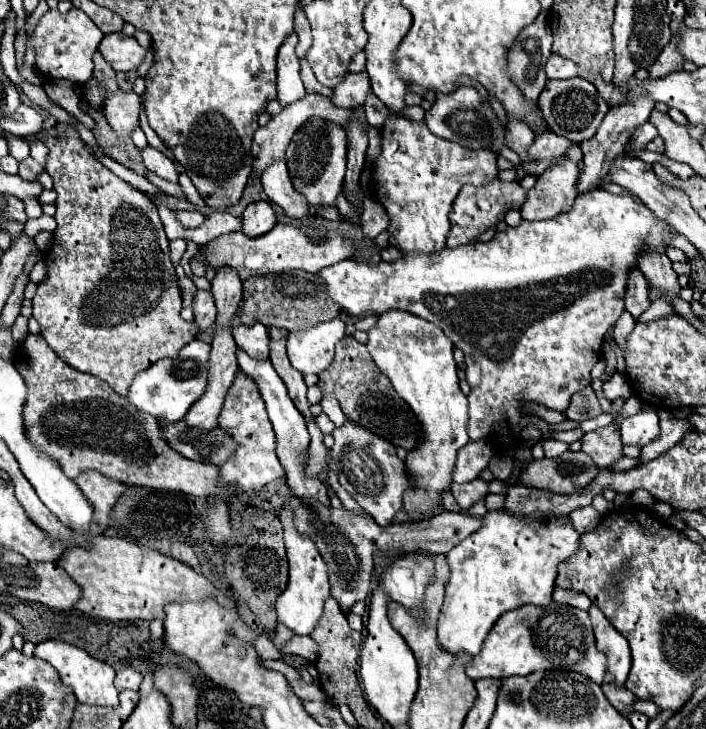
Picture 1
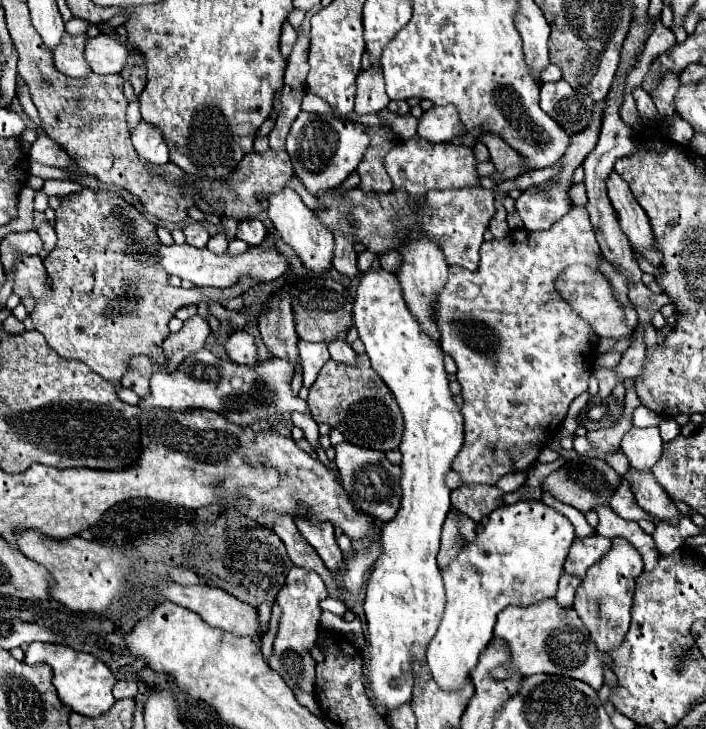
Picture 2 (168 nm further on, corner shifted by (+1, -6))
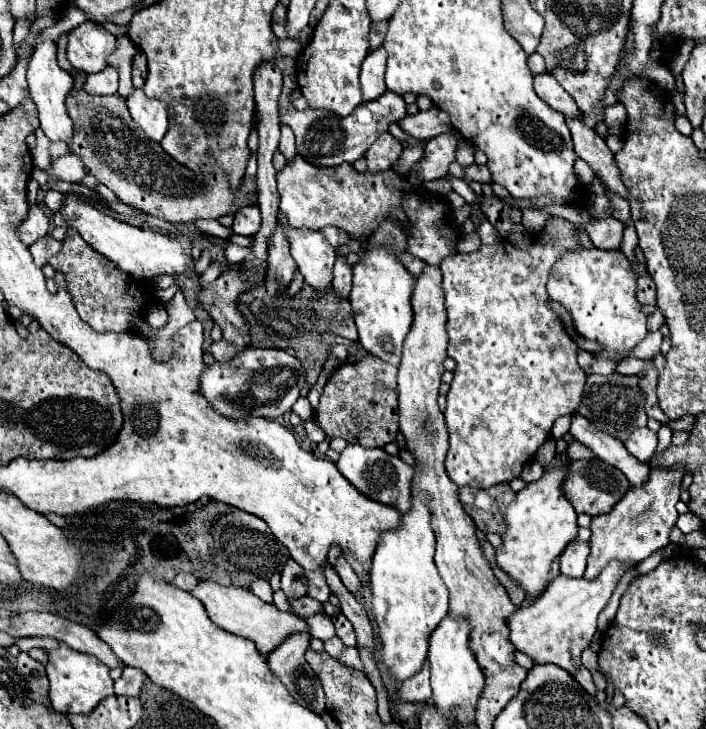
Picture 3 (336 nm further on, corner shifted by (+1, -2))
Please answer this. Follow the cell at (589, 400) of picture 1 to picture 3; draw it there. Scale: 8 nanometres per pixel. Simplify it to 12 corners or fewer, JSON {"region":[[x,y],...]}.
{"region":[[590,374],[578,406],[626,440],[646,426],[638,376]]}

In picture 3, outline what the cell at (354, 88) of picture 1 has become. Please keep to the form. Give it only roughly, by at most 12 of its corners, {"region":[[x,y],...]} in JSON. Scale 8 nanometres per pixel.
{"region":[[370,52],[360,68],[362,102],[386,92],[386,52]]}

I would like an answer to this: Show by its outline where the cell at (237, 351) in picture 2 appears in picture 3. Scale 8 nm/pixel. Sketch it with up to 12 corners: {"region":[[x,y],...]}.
{"region":[[228,340],[214,342],[210,352],[216,360],[236,356],[236,346]]}

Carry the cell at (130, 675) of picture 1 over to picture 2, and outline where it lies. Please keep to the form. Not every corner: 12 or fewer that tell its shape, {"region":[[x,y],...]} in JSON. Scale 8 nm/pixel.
{"region":[[120,680],[114,698],[134,698],[138,686],[134,680]]}

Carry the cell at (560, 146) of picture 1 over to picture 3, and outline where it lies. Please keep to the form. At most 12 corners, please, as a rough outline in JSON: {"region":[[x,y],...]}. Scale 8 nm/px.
{"region":[[488,166],[464,168],[466,178],[492,184]]}

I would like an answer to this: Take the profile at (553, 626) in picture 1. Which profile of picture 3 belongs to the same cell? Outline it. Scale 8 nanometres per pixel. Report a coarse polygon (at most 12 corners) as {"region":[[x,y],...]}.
{"region":[[628,568],[556,576],[506,620],[534,664],[556,664],[588,694],[580,654]]}

